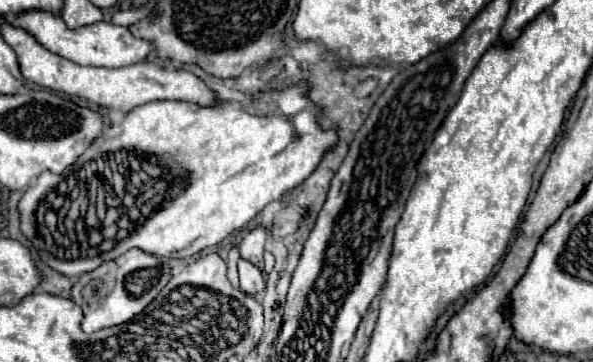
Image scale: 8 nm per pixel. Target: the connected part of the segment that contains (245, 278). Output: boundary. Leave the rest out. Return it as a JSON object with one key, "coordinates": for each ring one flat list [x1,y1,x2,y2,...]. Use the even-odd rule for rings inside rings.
{"coordinates":[[239,259,237,269,239,269,239,287,241,287,241,291,245,291,249,295,257,295,265,289,263,273,253,263,249,263,245,259]]}

